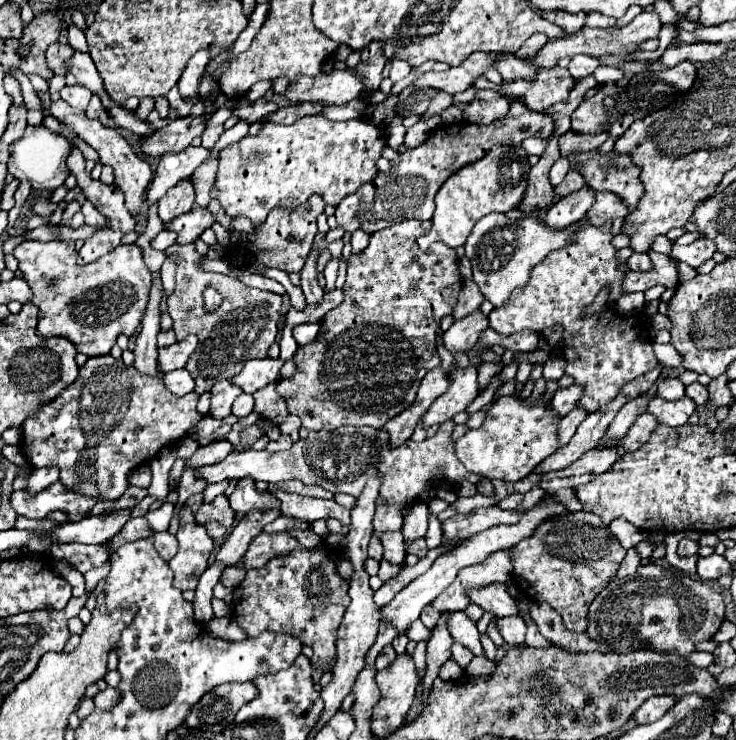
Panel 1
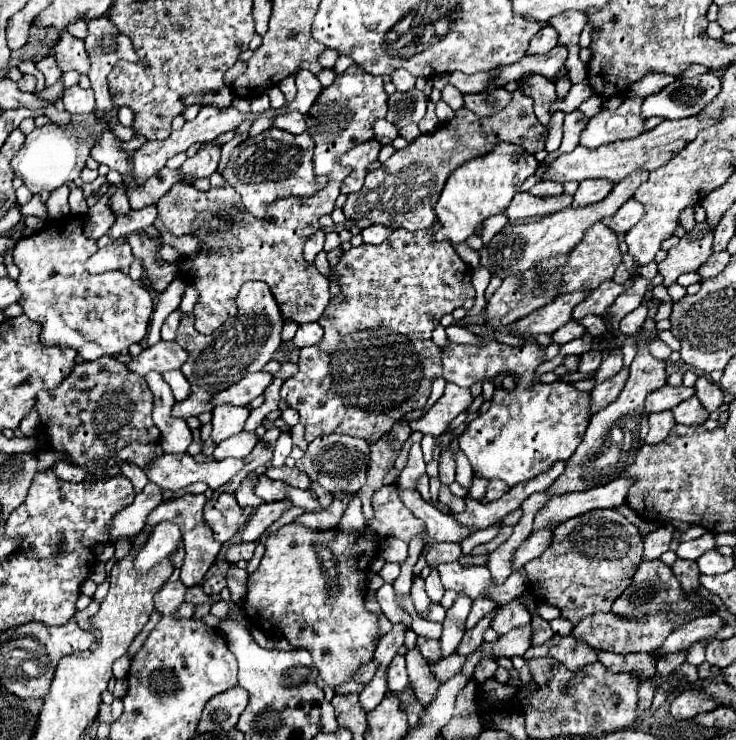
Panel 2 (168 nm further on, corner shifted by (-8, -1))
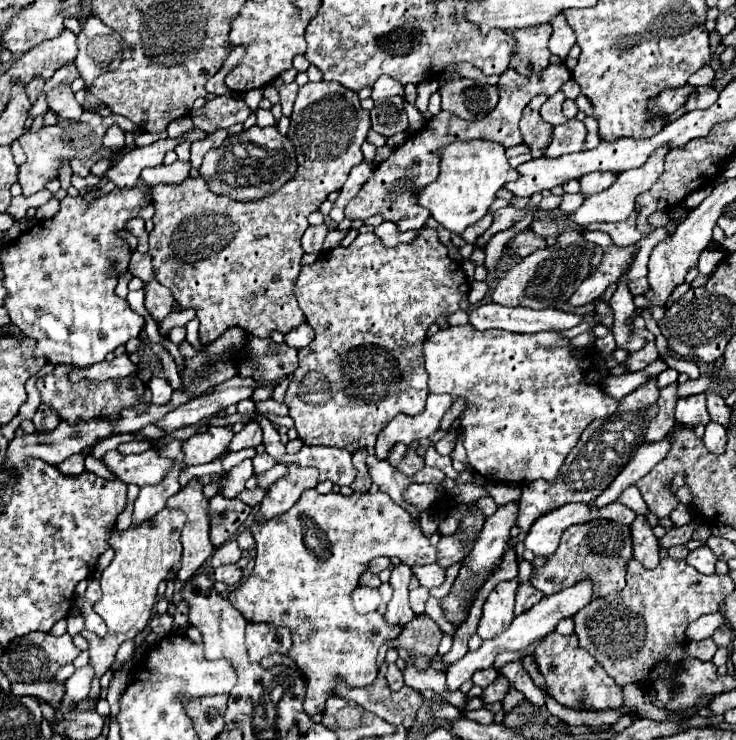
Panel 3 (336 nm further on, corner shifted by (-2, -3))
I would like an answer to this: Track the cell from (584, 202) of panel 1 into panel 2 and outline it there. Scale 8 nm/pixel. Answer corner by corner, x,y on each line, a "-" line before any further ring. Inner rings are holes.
585,180
579,184
575,196
573,196
573,208
583,208
589,204
597,204
601,200
605,200
611,192
613,184
609,184
607,180

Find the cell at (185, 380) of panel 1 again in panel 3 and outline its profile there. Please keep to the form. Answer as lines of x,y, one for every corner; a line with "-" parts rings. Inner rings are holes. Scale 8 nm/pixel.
151,378
149,390
153,392
151,404
167,404
171,400
171,394
173,394
173,388
169,386
169,382
165,378

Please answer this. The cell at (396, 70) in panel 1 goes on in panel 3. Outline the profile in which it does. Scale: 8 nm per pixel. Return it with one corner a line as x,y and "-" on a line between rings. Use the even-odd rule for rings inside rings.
381,76
371,88
371,98
379,100
379,98
387,98
387,96
403,96
403,86
397,80
393,80
391,76

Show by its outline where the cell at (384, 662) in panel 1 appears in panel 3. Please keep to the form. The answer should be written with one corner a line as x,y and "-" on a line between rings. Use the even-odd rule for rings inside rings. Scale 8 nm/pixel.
389,664
389,670
387,670
387,676
385,678
387,678
389,688
393,692
397,692
397,690
403,688
403,674
401,674
401,670
395,664

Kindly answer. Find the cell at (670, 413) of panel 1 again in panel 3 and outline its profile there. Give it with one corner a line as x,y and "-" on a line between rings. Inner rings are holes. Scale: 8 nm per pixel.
697,394
691,398
679,398
677,402
677,412
675,418
679,424
687,424
687,426
697,426
697,424
707,424
711,418
707,414
707,406
705,406
707,396
705,394

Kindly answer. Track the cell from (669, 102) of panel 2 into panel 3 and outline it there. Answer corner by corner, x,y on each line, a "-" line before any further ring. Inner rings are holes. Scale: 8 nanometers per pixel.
701,86
701,88
697,88
697,92
695,92
693,96
687,98
685,108
687,108
687,110
707,108
707,106
711,106
711,104
717,102
717,96
719,96
719,94
717,94
715,88
711,88
711,86

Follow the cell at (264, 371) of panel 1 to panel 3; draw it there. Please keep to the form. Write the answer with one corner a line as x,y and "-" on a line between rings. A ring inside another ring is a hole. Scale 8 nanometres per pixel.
227,388
221,392
211,392
207,396
197,396
189,402
181,404
179,408
171,410
169,414
165,414
165,418
157,420
155,426
165,430
165,434
171,434
179,428
193,426
193,424
201,422
203,418
213,416
221,408
227,408
245,398
251,398
251,394
253,394
253,388

